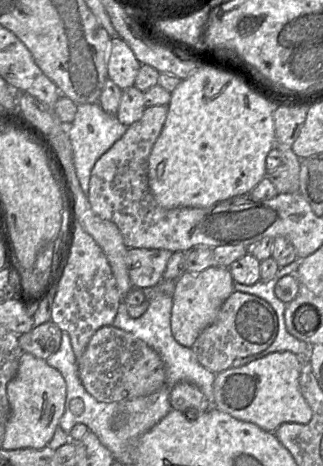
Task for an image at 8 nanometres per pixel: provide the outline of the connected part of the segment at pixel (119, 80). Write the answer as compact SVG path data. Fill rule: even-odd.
M112 38L108 62L108 78L121 90L134 86L141 64L121 38Z

